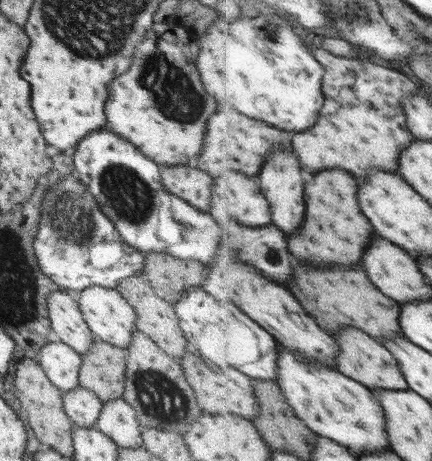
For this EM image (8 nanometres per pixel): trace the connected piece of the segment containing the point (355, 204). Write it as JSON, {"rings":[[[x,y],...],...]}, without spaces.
{"rings":[[[325,169],[315,173],[310,181],[306,182],[305,189],[305,221],[303,227],[299,229],[297,235],[287,235],[289,249],[294,257],[301,259],[307,265],[313,267],[331,267],[333,263],[337,265],[359,265],[363,261],[365,251],[371,245],[371,239],[375,237],[375,227],[371,221],[363,215],[359,201],[357,201],[357,185],[359,179],[345,169]]]}

